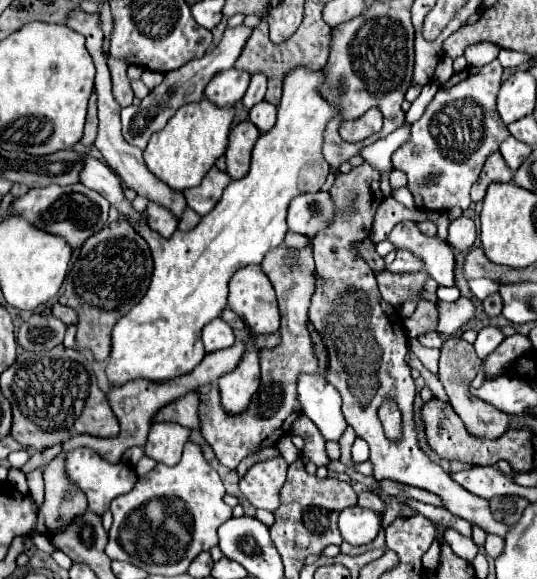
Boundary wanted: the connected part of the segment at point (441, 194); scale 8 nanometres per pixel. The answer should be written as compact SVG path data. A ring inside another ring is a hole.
M498 59L480 69L466 67L454 73L450 81L440 85L424 115L410 125L410 139L394 151L392 165L408 173L408 189L418 209L448 211L456 205L470 207L470 187L476 183L486 157L498 151L500 143L510 135L496 111L500 77L502 65ZM432 173L446 173L446 187L428 187L426 177Z

